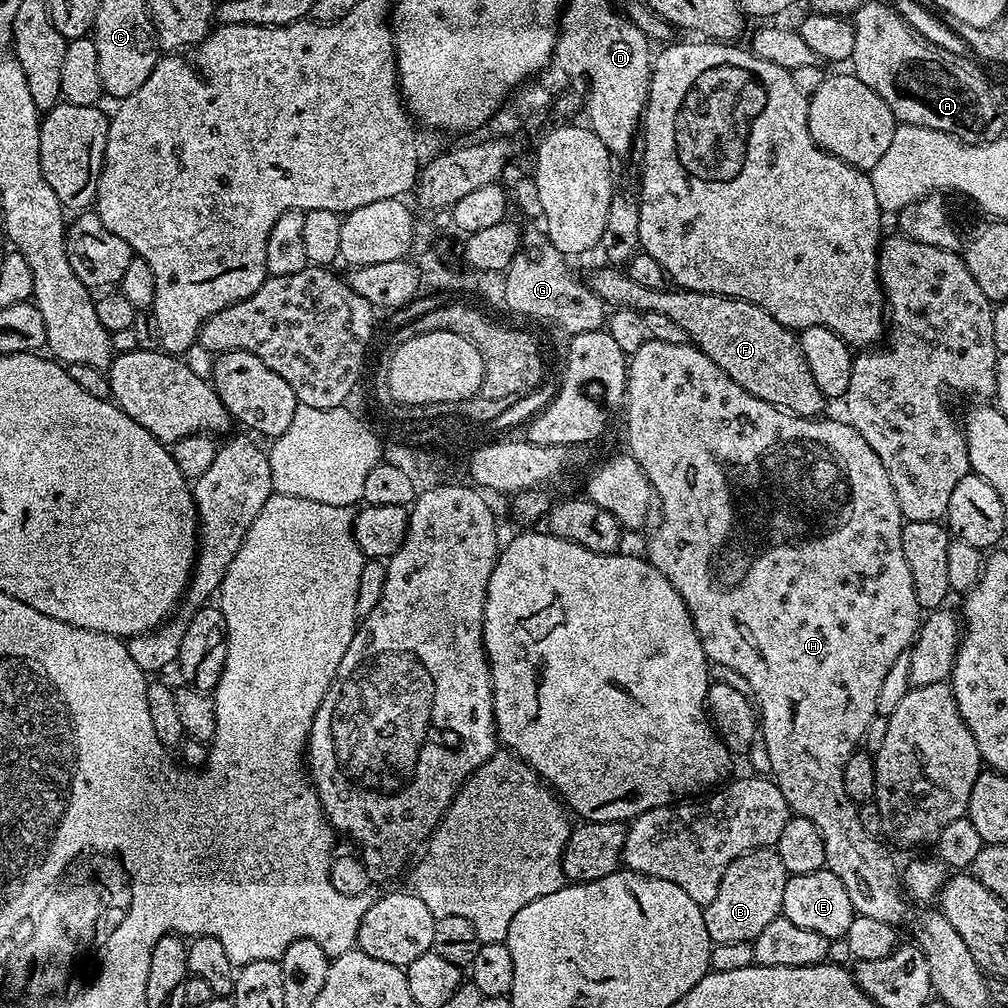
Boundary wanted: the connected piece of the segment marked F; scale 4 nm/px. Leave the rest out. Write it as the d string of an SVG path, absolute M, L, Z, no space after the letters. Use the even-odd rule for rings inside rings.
M616 266L603 267L590 280L590 287L603 298L609 309L632 308L641 314L666 314L666 318L686 330L689 341L700 348L710 362L734 378L742 390L754 394L754 398L762 398L762 402L770 402L775 408L782 408L795 416L816 418L823 413L820 411L826 404L826 398L811 377L806 358L802 358L797 333L782 326L782 322L775 320L762 306L754 306L754 302L733 296L715 296L712 292L686 292L668 286L638 286L627 271Z

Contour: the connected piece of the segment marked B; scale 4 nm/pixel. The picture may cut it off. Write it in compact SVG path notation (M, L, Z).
M775 847L755 848L753 852L730 862L730 866L726 866L726 874L722 874L722 882L718 882L718 895L704 908L706 930L712 943L751 944L756 940L765 926L781 915L782 893L786 890L788 878L786 866L782 866L782 858L778 858Z

